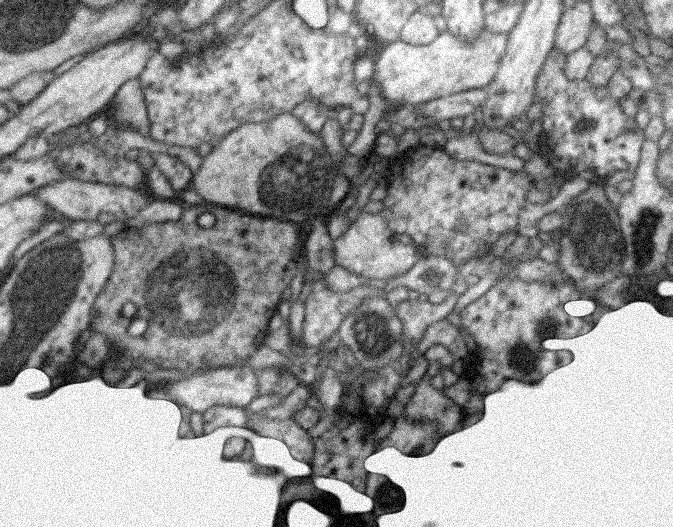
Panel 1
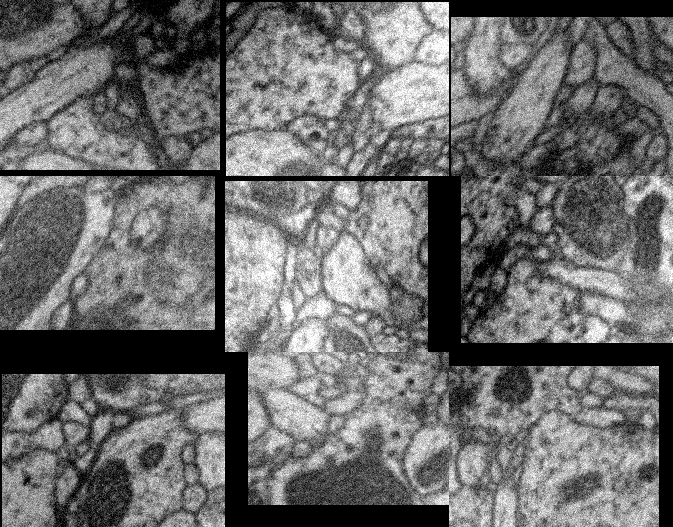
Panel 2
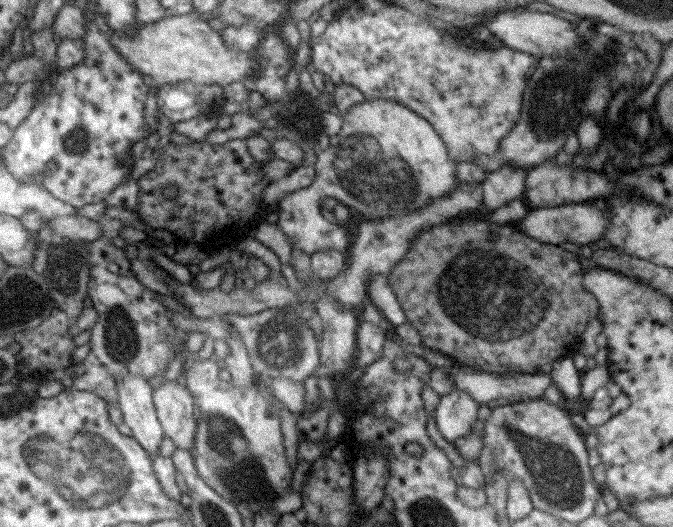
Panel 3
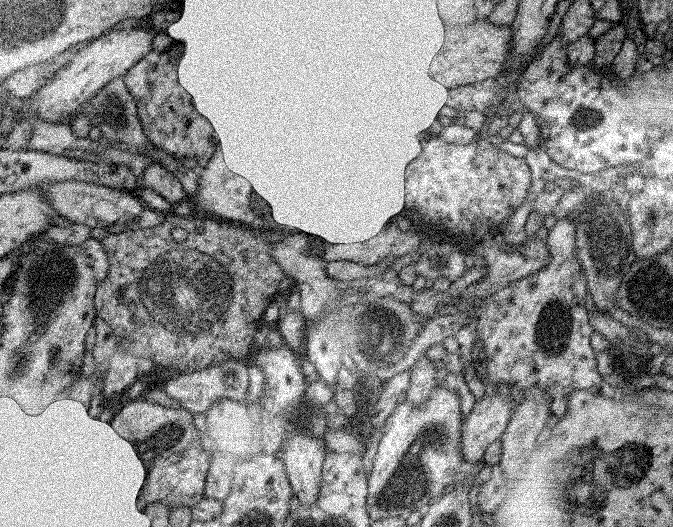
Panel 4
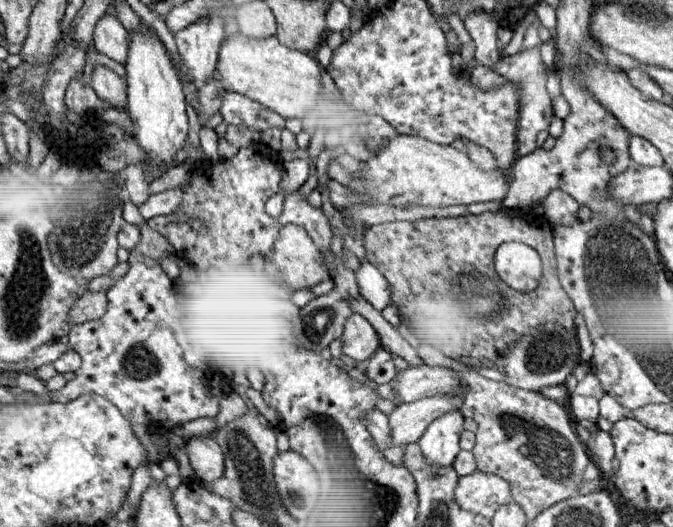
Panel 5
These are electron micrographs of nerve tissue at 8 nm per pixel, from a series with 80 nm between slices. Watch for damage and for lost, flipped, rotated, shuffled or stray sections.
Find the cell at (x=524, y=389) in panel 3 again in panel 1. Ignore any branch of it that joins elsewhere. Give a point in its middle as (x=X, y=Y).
(x=238, y=386)

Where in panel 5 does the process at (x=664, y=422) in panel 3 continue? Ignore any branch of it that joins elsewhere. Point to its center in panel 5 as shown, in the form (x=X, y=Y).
(x=641, y=357)

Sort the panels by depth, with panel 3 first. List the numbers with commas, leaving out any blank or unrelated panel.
3, 4, 1, 2, 5

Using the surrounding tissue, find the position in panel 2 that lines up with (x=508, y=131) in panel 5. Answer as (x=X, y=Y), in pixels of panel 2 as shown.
(x=159, y=120)

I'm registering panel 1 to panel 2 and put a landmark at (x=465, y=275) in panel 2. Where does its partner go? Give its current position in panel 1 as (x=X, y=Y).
(x=462, y=261)

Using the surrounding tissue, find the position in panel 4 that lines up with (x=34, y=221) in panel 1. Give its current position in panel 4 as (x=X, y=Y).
(x=25, y=220)

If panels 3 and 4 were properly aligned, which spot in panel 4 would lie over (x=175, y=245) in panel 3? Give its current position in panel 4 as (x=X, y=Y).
(x=497, y=232)

